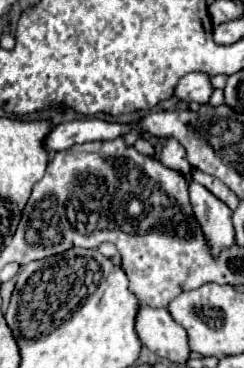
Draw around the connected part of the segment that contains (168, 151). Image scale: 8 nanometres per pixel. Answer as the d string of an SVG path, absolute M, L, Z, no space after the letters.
M166 139L166 145L162 149L162 153L156 155L166 167L174 169L174 171L180 171L182 175L188 175L190 173L190 163L186 159L186 151L184 147L176 141L176 139Z

